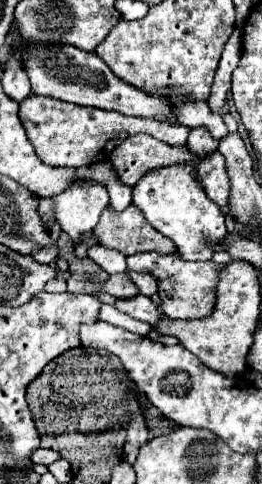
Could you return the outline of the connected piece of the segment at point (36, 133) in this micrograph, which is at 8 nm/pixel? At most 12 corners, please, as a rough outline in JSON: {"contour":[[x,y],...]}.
{"contour":[[30,94],[20,120],[44,164],[108,160],[130,134],[186,146],[186,126]]}

